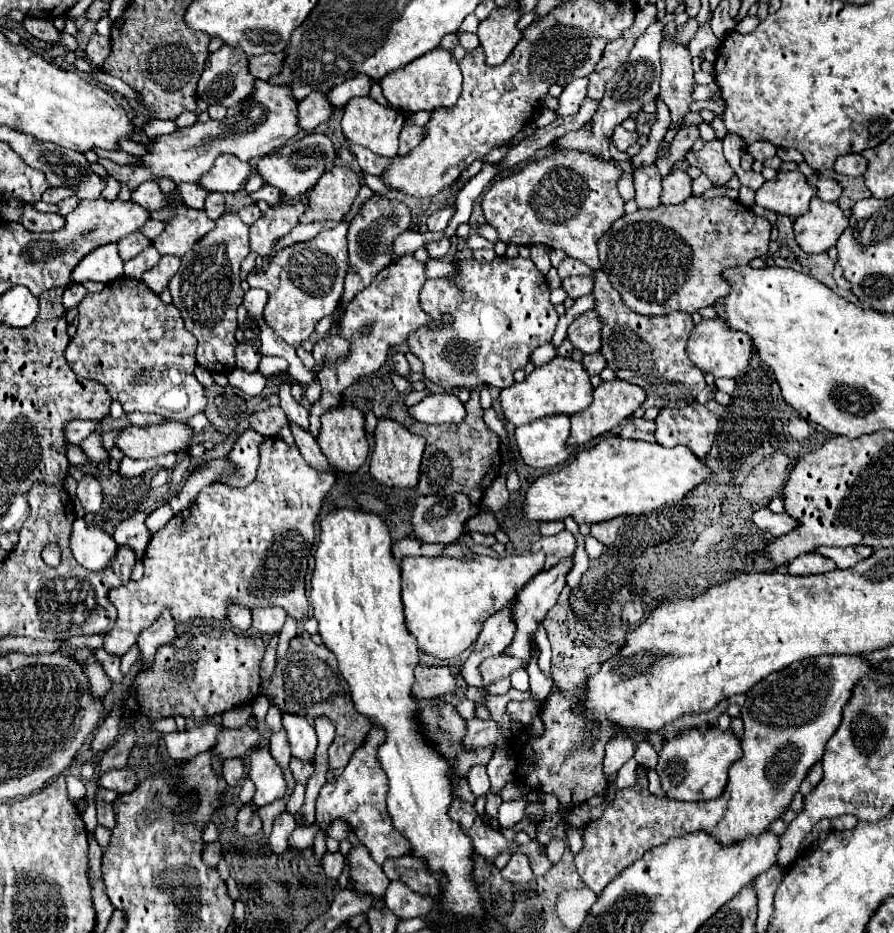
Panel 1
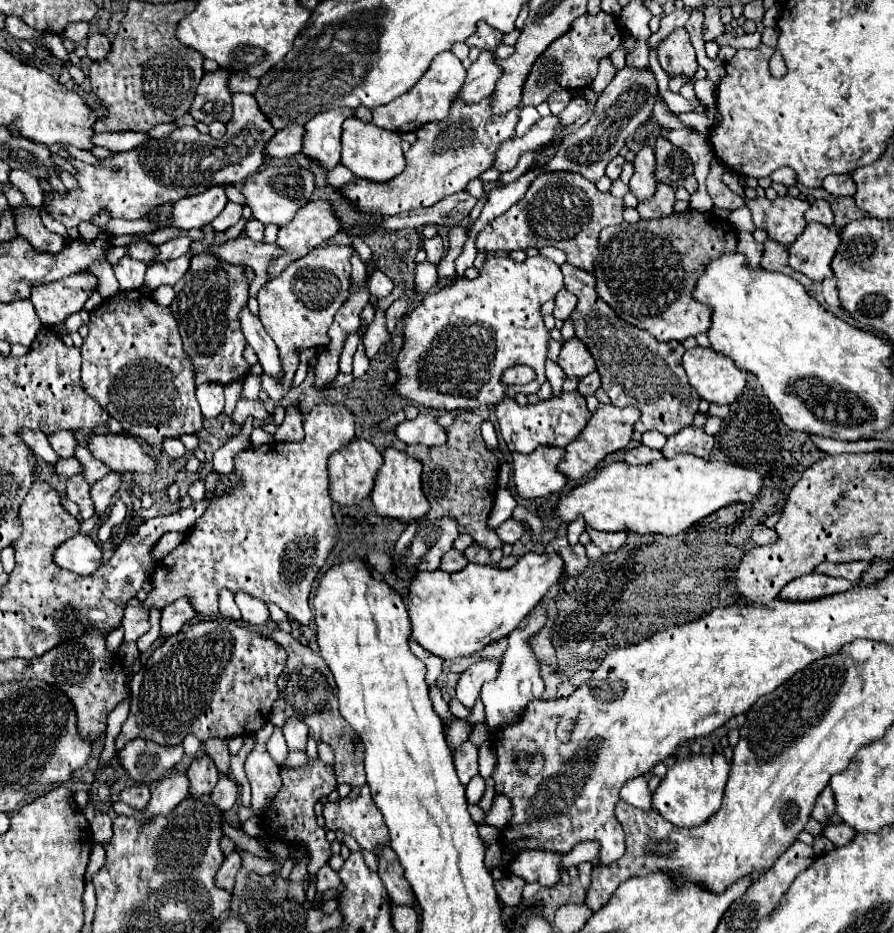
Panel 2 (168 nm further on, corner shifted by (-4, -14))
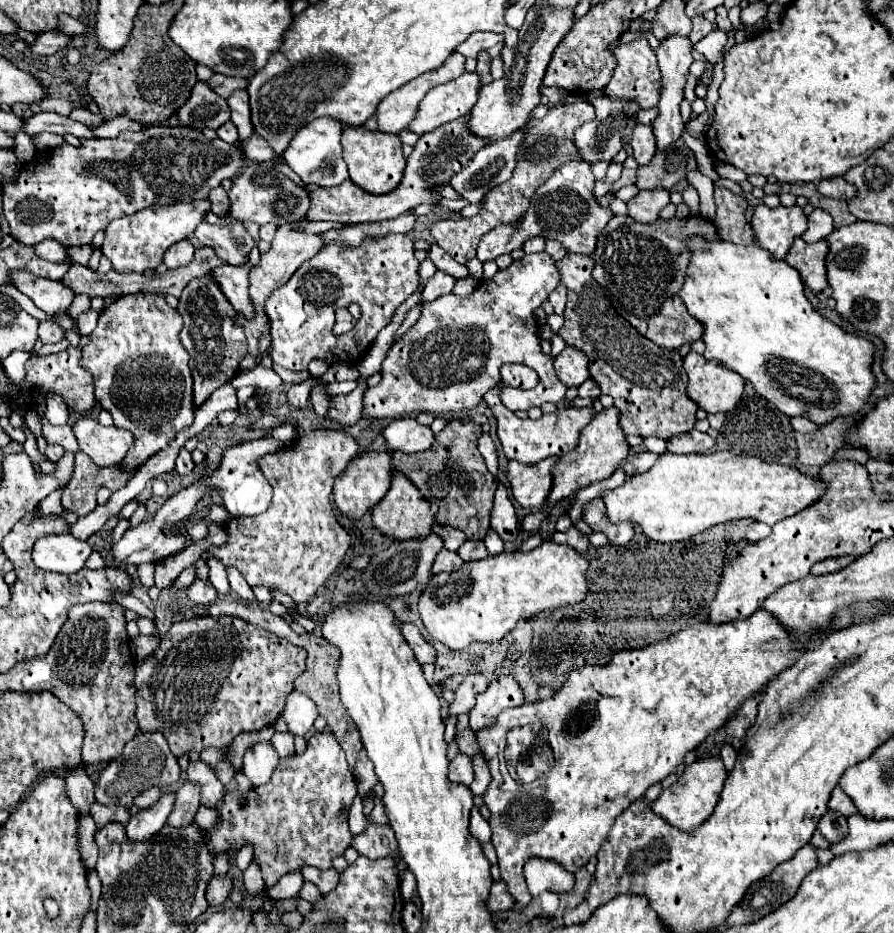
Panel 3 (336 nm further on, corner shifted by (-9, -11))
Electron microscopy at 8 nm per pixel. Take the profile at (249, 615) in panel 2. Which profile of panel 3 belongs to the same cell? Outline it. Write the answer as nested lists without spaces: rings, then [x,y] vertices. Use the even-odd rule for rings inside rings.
[[[227,567],[227,575],[229,575],[229,583],[231,583],[233,593],[237,593],[245,603],[255,603],[257,601],[253,589],[245,583],[245,579],[239,575],[239,571],[235,567]]]

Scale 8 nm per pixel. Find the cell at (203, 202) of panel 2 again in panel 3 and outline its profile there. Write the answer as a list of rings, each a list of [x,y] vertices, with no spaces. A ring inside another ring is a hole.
[[[191,201],[191,203],[173,203],[167,207],[149,207],[145,211],[139,211],[137,215],[121,217],[109,223],[105,229],[105,241],[103,241],[103,255],[111,259],[113,269],[117,273],[143,273],[145,269],[153,269],[163,263],[165,251],[187,237],[193,235],[195,227],[205,219],[205,215],[211,211],[211,201]]]

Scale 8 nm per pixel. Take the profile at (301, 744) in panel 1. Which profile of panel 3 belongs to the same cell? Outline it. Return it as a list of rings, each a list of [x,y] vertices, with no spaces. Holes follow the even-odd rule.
[[[293,691],[287,697],[285,709],[283,709],[283,719],[287,721],[287,727],[293,735],[305,735],[313,727],[313,721],[317,719],[315,703],[309,701],[303,693]]]

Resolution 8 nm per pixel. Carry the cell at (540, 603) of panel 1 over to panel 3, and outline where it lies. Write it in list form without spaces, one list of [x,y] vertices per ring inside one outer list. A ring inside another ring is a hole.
[[[499,675],[489,683],[487,691],[477,695],[477,703],[469,713],[469,725],[473,731],[491,727],[503,709],[521,703],[525,703],[525,693],[517,679],[513,675]]]

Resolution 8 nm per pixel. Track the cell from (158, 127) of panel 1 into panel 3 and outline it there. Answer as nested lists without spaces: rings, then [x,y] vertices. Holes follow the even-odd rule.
[[[37,113],[37,115],[33,115],[31,119],[25,121],[25,131],[29,135],[49,131],[49,133],[57,133],[57,135],[71,133],[79,139],[97,139],[95,133],[89,127],[85,127],[83,123],[71,121],[69,117],[63,117],[63,115],[57,115],[57,113]]]

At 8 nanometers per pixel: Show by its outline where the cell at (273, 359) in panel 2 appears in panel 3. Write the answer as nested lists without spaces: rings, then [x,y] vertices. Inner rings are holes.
[[[253,261],[245,263],[243,267],[235,265],[221,265],[213,269],[213,277],[221,285],[221,291],[231,299],[233,307],[245,317],[253,319],[255,317],[255,305],[249,297],[249,271],[253,269]]]

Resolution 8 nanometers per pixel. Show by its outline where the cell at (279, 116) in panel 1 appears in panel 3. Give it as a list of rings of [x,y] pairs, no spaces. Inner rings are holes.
[[[239,89],[231,95],[231,121],[239,131],[239,139],[227,145],[223,139],[207,139],[203,133],[191,127],[167,127],[167,125],[151,125],[141,133],[123,131],[115,139],[83,139],[81,147],[73,147],[63,143],[61,147],[51,151],[47,163],[21,167],[19,179],[15,185],[3,185],[3,213],[9,221],[11,233],[17,241],[25,245],[37,245],[49,237],[61,241],[65,247],[69,245],[89,245],[93,235],[99,229],[105,229],[113,219],[133,215],[151,205],[169,205],[175,201],[193,201],[205,199],[211,189],[219,187],[223,179],[233,179],[243,167],[243,151],[241,141],[249,139],[255,129],[251,123],[251,107],[249,95],[245,89]]]

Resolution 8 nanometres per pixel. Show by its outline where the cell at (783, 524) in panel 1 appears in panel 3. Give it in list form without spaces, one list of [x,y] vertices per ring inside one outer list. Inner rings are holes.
[[[751,523],[745,537],[753,543],[753,541],[759,541],[759,539],[765,539],[769,533],[771,533],[769,525],[765,525],[765,523]]]

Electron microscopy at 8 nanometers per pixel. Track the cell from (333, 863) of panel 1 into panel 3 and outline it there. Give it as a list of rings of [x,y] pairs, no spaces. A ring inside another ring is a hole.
[[[303,867],[301,875],[305,877],[305,881],[315,883],[323,895],[333,891],[337,887],[337,883],[339,883],[339,873],[333,867],[327,869],[327,871],[321,871],[317,867]]]

